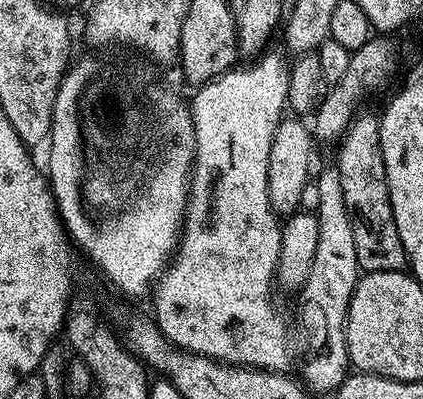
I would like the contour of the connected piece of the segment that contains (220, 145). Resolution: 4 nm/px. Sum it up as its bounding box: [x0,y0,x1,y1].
[152,51,290,371]

